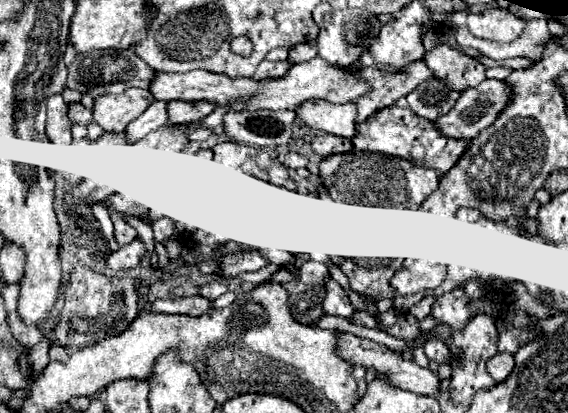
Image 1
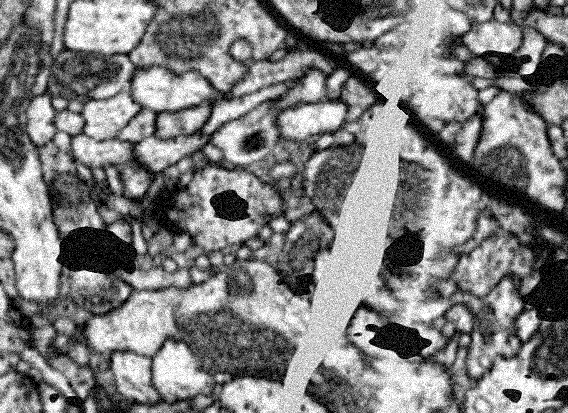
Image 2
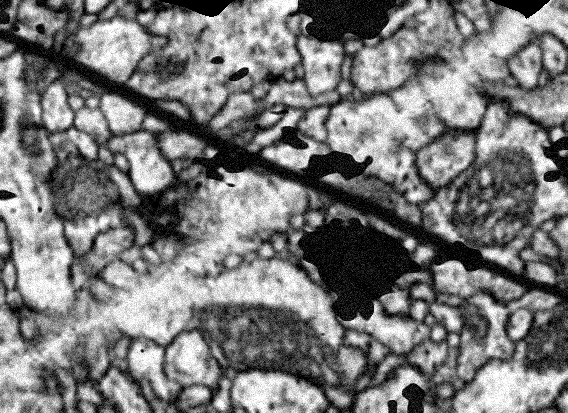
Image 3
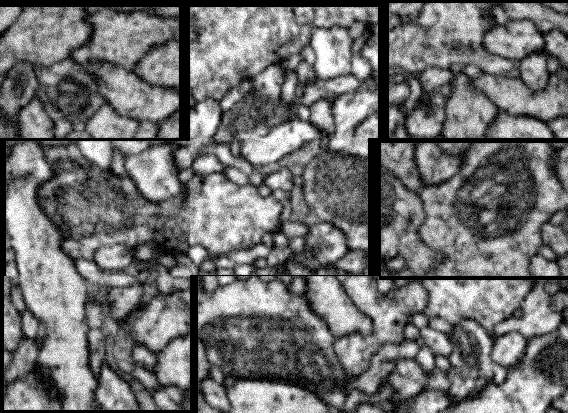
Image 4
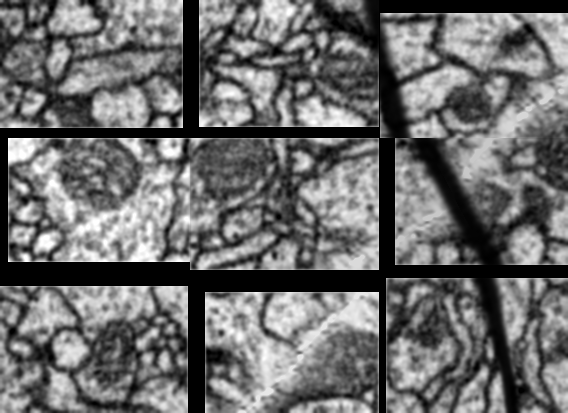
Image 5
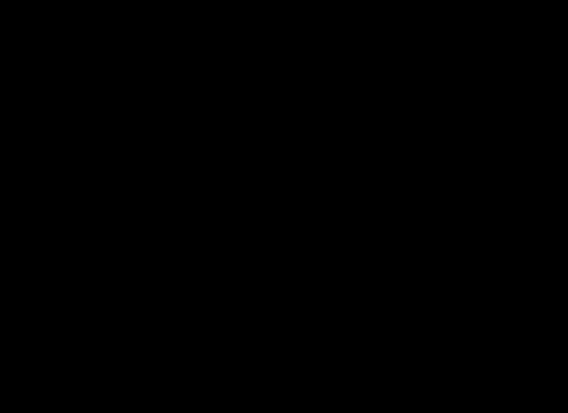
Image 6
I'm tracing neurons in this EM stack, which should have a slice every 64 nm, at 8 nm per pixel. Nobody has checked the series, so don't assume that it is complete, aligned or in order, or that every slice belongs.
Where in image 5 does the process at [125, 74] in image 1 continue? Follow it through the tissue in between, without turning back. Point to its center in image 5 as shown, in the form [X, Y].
[472, 110]

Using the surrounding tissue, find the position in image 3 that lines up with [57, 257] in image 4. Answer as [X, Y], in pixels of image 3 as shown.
[50, 247]

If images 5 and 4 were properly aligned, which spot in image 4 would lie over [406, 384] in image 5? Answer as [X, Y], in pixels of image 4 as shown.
[179, 376]

